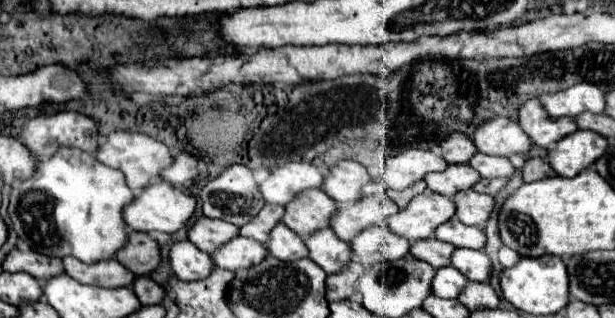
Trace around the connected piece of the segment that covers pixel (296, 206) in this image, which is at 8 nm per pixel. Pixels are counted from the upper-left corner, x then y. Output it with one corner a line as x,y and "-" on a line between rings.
309,189
285,207
283,223
305,239
313,235
313,231
329,227
329,215
333,215
337,207
337,201
329,199
323,189

